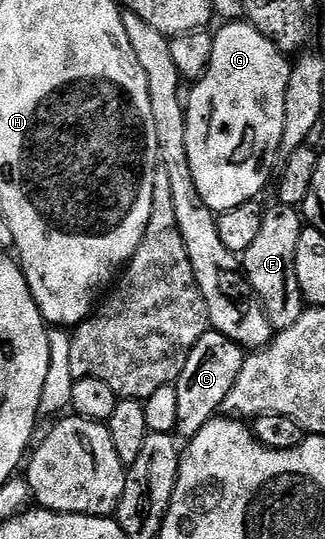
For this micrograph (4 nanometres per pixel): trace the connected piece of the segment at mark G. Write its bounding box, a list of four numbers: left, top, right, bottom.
[185,21,290,213]

